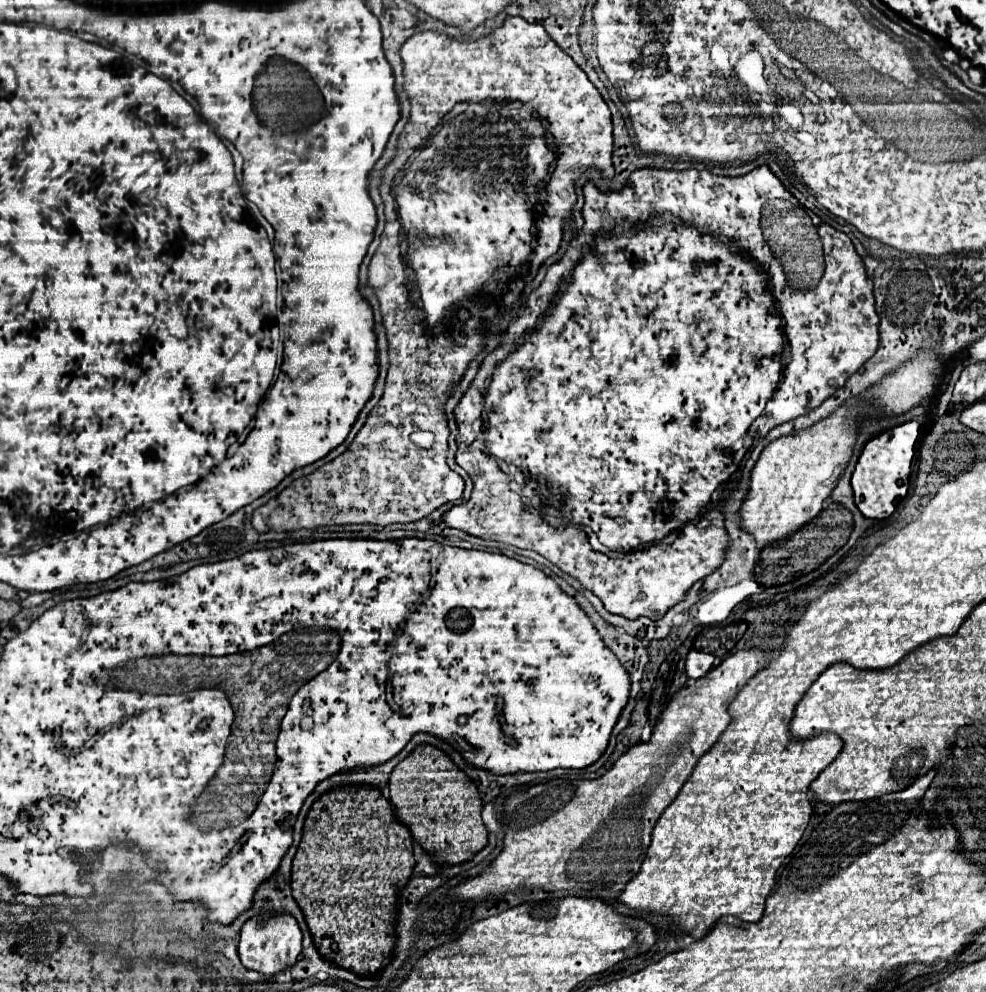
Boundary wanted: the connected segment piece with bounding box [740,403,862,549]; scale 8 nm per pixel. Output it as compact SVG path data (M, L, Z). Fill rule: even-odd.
M860 403L842 405L832 417L826 417L792 437L776 439L760 453L760 459L750 473L750 489L740 507L740 529L754 537L758 549L790 537L822 511L824 499L844 473L842 463L846 467L850 461L860 407Z

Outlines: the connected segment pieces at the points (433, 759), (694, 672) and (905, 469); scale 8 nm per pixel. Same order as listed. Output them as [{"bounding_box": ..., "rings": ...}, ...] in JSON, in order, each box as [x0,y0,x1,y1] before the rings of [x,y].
[{"bounding_box":[388,743,488,863],"rings":[[[426,743],[418,745],[396,765],[388,789],[398,819],[408,825],[414,839],[428,853],[436,855],[438,863],[468,861],[488,843],[488,829],[480,817],[480,793],[474,781],[442,749]]]},{"bounding_box":[686,651,714,679],"rings":[[[690,651],[686,657],[686,673],[692,679],[702,677],[704,673],[708,673],[708,669],[712,669],[714,665],[714,655],[704,653],[704,651]]]},{"bounding_box":[852,421,920,519],"rings":[[[908,421],[892,429],[886,429],[884,433],[872,437],[864,445],[858,457],[856,469],[852,473],[852,489],[854,489],[856,505],[864,517],[870,517],[870,519],[890,517],[896,509],[896,503],[906,495],[914,447],[918,441],[918,429],[920,425],[916,421]]]}]

